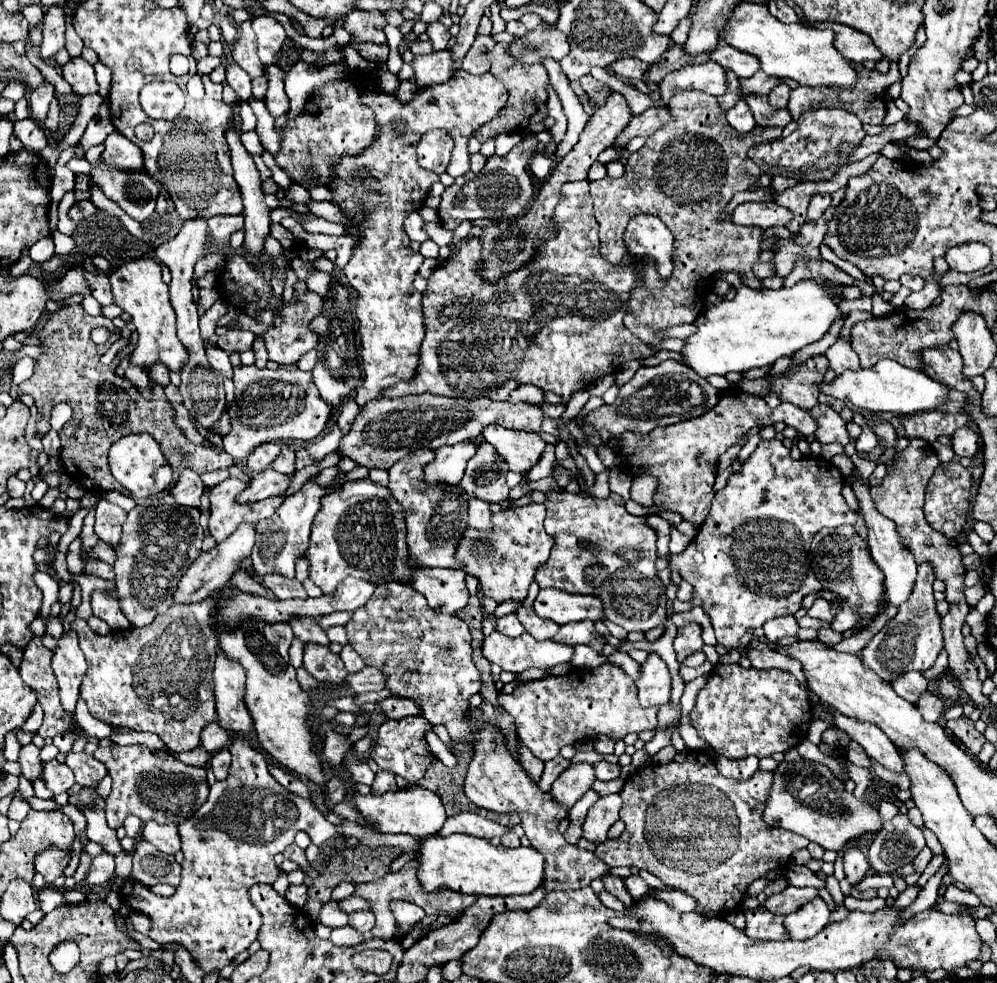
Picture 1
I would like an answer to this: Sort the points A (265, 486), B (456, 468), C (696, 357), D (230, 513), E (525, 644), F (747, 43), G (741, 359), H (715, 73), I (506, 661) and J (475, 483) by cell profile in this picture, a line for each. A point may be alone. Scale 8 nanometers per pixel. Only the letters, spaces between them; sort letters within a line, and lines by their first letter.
A
B
C G
D
E I
F
H
J

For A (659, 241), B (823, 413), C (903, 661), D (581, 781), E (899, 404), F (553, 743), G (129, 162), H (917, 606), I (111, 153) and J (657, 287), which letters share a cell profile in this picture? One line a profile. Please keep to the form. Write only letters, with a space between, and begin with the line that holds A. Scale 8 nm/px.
A
B
C H
D
E
F
G I
J

